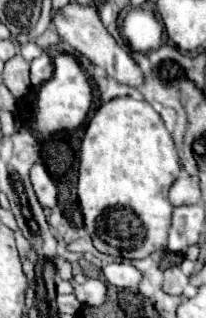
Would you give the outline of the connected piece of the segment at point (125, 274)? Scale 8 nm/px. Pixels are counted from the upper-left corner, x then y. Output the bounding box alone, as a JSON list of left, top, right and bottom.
[102,263,142,291]

